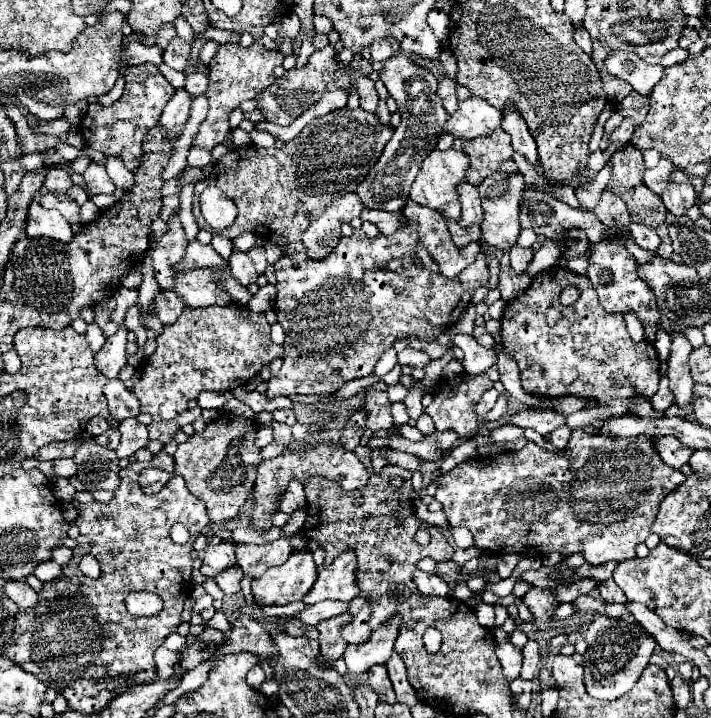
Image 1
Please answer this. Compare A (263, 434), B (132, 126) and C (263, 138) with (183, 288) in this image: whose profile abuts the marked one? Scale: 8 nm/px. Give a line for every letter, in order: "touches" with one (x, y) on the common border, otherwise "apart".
A: apart
B: apart
C: apart

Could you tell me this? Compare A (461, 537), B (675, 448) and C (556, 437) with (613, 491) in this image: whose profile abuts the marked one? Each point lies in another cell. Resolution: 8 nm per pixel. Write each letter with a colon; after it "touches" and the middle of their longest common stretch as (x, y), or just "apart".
A: touches (468, 530)
B: touches (662, 458)
C: touches (568, 439)

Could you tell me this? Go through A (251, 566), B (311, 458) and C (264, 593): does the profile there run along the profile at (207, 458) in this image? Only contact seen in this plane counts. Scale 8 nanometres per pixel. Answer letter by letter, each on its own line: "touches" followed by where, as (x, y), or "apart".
A: apart
B: touches (255, 478)
C: apart

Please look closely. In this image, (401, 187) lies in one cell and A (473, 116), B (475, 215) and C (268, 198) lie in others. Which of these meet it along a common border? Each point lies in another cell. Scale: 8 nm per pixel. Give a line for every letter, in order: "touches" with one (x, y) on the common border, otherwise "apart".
A: touches (446, 123)
B: apart
C: touches (376, 161)

